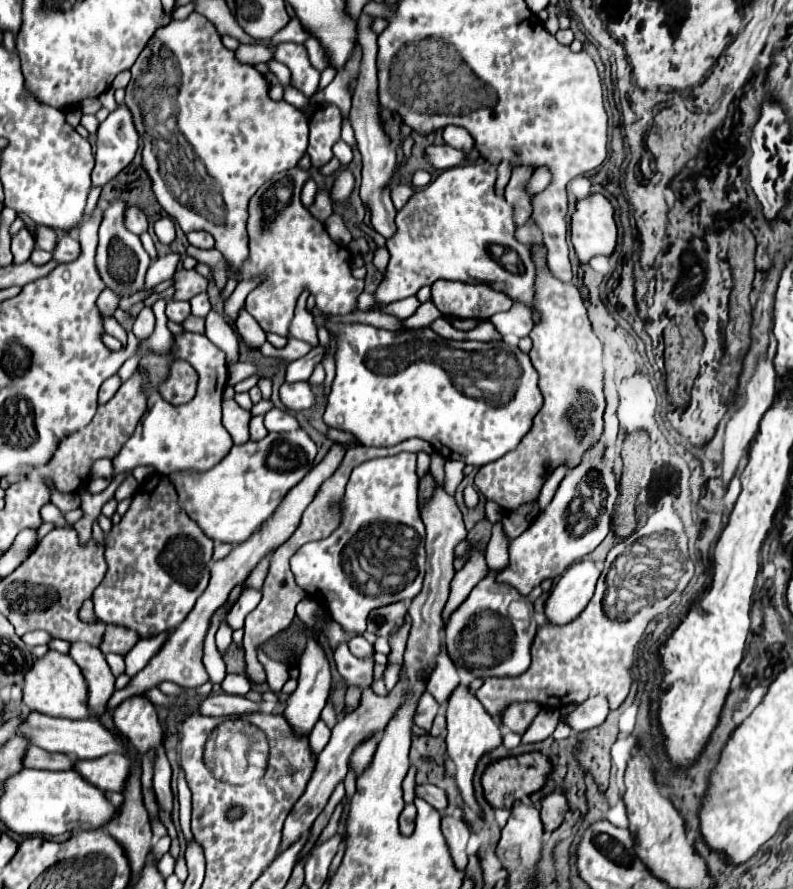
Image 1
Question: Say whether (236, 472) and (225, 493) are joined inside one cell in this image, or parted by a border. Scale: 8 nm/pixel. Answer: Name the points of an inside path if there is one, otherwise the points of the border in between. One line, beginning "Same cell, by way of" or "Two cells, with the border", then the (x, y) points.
Same cell, by way of (231, 481)

